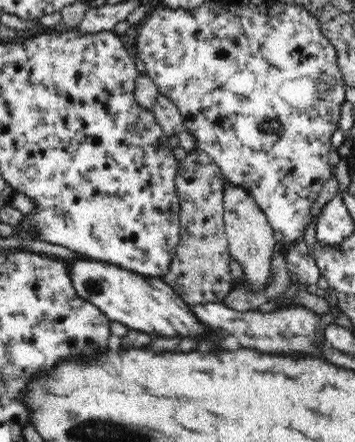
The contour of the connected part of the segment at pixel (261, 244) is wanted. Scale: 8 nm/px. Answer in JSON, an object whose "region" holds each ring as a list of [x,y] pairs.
{"region":[[[227,181],[224,189],[224,223],[229,252],[233,259],[240,263],[245,281],[250,283],[252,291],[262,291],[268,285],[271,274],[271,261],[277,239],[272,226],[268,223],[265,213],[248,195],[243,187],[233,187]]]}

